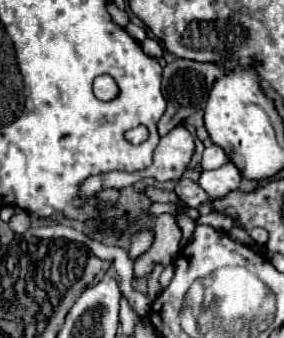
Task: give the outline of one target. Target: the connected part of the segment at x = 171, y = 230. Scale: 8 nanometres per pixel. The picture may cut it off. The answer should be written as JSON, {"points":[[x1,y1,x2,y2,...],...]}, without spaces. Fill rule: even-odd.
{"points":[[160,215,154,227,154,241,146,253,134,259,134,279,144,279,152,273,154,265,168,265,180,249,180,229,174,215]]}

